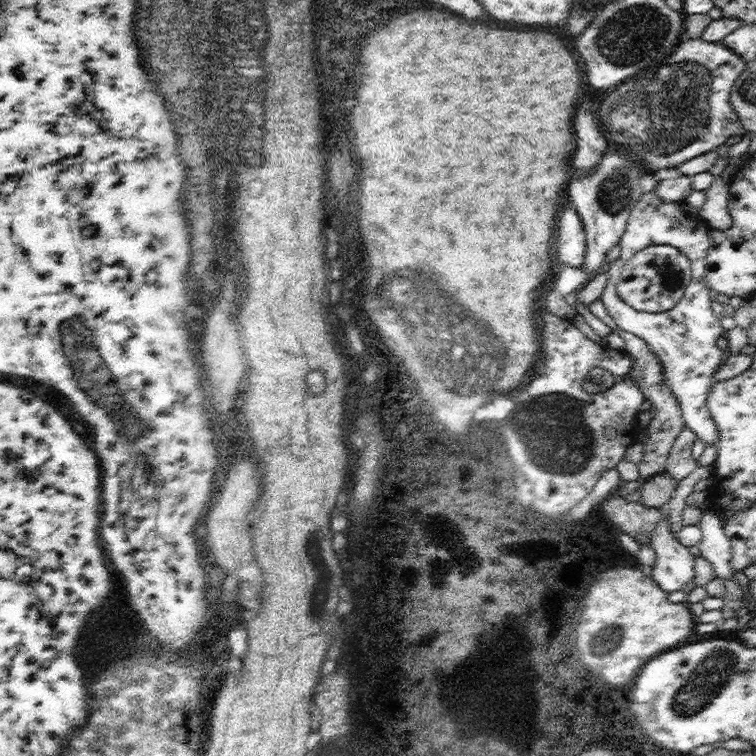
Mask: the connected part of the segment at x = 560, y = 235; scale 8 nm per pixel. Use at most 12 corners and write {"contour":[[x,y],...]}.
{"contour":[[565,208],[557,222],[559,264],[579,268],[587,240],[579,214]]}

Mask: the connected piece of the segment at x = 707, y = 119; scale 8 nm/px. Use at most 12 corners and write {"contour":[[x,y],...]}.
{"contour":[[679,38],[597,110],[609,146],[653,174],[743,136],[747,62]]}

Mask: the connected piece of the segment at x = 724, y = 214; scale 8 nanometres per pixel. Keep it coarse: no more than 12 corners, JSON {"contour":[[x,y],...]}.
{"contour":[[723,174],[703,190],[697,210],[711,230],[729,230],[729,184]]}

